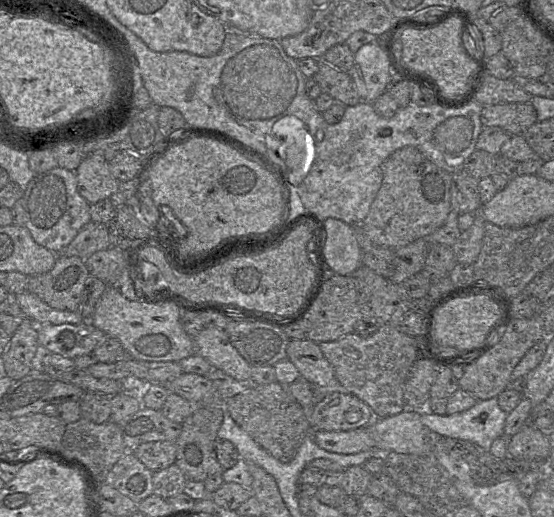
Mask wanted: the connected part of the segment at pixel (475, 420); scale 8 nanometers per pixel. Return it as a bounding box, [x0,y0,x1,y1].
[414,398,507,450]

